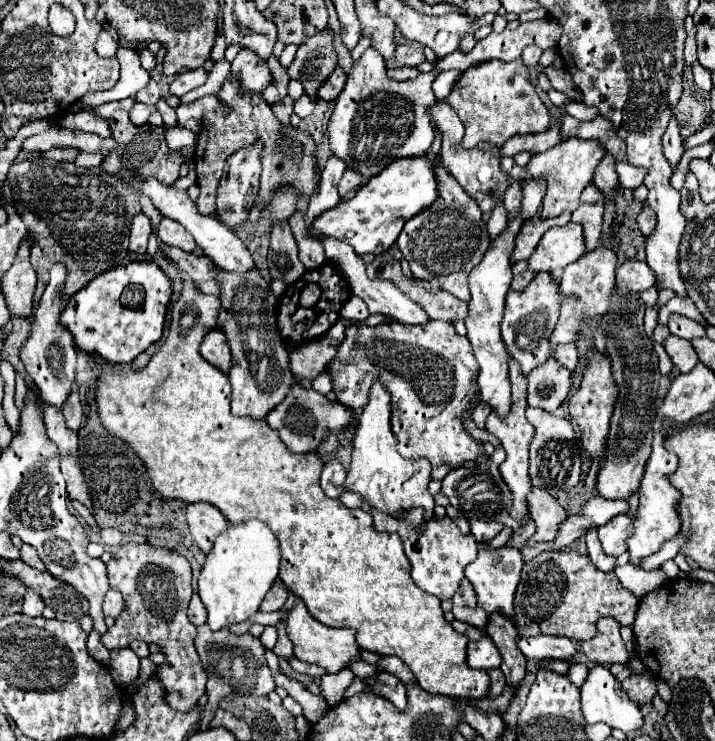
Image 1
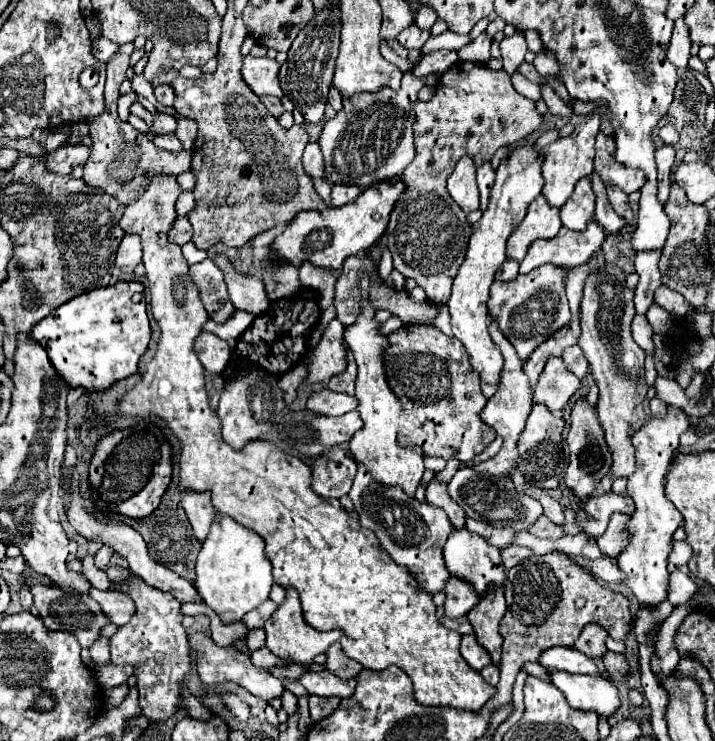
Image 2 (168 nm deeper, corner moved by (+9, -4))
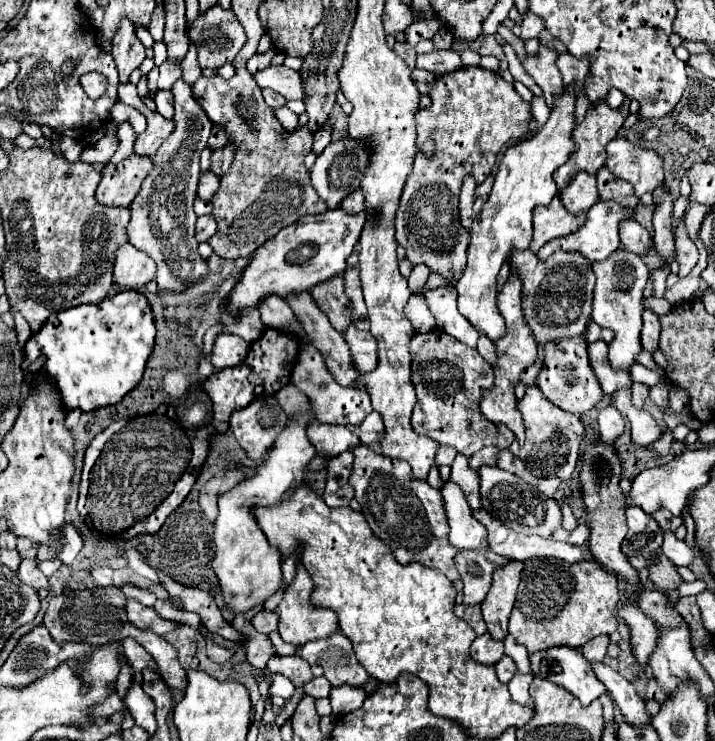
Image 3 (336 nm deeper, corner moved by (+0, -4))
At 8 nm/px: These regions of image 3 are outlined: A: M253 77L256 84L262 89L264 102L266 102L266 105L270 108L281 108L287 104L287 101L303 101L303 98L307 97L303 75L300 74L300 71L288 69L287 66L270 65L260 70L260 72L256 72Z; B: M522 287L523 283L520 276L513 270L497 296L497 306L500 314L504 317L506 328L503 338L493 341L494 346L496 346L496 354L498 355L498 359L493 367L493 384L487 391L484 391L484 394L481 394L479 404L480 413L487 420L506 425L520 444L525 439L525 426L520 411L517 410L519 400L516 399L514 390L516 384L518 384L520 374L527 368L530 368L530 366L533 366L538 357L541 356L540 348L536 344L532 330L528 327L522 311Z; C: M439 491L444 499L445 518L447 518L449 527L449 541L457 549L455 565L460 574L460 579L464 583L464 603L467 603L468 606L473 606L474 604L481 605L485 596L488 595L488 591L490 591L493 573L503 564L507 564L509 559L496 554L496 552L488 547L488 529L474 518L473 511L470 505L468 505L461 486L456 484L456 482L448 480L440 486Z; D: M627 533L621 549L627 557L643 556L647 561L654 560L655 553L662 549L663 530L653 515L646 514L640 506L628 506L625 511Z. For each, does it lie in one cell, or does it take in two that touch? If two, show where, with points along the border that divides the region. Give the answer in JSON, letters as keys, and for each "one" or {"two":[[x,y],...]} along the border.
{"A":{"two":[[262,89],[265,87],[271,88],[287,100]]},"B":"one","C":{"two":[[487,546],[480,549],[465,548],[457,551]]},"D":"one"}

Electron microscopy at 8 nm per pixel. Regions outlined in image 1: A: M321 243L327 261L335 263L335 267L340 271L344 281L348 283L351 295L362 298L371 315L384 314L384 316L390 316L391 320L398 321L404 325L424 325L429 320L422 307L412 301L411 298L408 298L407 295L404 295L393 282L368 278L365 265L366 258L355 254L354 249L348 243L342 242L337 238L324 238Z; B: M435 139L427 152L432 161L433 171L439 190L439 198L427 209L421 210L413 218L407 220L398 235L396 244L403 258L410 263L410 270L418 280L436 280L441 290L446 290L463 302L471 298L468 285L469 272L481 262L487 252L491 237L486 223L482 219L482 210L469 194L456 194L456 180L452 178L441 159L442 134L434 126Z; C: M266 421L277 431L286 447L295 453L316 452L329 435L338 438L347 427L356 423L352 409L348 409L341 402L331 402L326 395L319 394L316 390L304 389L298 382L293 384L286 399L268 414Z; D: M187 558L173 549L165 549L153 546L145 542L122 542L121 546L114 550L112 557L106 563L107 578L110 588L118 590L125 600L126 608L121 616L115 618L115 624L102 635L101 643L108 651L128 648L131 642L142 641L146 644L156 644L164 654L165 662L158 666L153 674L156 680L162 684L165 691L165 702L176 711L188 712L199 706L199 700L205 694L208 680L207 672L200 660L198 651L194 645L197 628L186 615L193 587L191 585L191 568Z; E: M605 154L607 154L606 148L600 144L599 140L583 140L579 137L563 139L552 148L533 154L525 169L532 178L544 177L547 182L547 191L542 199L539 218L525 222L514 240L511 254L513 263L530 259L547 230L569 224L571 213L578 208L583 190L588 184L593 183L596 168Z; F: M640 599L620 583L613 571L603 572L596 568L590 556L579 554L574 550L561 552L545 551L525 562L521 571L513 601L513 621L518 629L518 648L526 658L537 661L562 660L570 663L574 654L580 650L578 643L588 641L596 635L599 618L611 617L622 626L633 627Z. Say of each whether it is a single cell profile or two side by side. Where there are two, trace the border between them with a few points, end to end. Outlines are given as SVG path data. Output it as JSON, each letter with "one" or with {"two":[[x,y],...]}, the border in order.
{"A":"one","B":"one","C":"one","D":"one","E":{"two":[[571,212],[565,210],[551,217],[539,216]]},"F":{"two":[[519,637],[535,636],[539,633],[544,633],[568,637],[577,644]]}}

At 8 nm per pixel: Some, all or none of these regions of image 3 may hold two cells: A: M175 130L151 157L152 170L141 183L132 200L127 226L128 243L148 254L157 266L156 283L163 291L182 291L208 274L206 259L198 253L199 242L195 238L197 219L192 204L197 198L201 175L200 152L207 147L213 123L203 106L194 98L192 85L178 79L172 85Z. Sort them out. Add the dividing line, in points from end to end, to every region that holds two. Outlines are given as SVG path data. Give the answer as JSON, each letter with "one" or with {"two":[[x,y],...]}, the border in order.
{"A":"one"}

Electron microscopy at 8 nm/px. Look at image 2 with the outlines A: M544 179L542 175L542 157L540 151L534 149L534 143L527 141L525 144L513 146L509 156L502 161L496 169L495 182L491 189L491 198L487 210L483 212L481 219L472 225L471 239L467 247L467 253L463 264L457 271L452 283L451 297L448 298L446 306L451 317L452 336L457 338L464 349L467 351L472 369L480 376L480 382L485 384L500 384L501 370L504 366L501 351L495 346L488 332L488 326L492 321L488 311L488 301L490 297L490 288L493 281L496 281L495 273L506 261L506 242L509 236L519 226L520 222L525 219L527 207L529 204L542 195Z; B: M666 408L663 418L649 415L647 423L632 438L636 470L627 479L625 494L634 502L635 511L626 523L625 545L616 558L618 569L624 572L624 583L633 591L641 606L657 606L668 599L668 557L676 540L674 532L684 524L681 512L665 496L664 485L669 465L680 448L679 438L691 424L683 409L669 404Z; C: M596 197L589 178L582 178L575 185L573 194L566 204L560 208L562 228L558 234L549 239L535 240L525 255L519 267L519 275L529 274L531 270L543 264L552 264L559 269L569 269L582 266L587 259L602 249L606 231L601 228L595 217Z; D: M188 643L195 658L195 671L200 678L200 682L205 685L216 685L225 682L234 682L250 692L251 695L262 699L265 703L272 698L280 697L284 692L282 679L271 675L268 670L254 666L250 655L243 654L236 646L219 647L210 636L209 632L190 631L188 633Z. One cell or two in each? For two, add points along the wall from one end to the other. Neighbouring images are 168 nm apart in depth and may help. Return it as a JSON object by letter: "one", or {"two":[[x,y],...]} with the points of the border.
{"A":"one","B":"one","C":{"two":[[593,221],[582,231],[562,227]]},"D":"one"}

